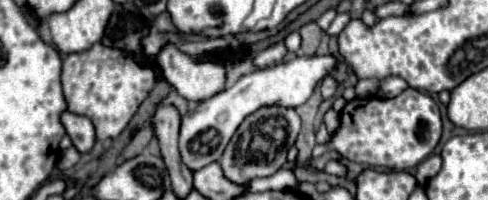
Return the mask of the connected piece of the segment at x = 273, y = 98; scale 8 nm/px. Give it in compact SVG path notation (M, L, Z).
M308 55L308 57L294 57L292 61L270 65L266 69L256 69L250 75L240 77L232 87L216 93L210 99L204 99L194 109L190 109L180 123L180 137L178 137L178 151L182 155L184 165L190 171L198 171L208 163L214 163L222 157L228 141L232 139L238 125L254 111L262 107L298 107L308 101L314 93L314 87L328 77L338 65L334 55Z

